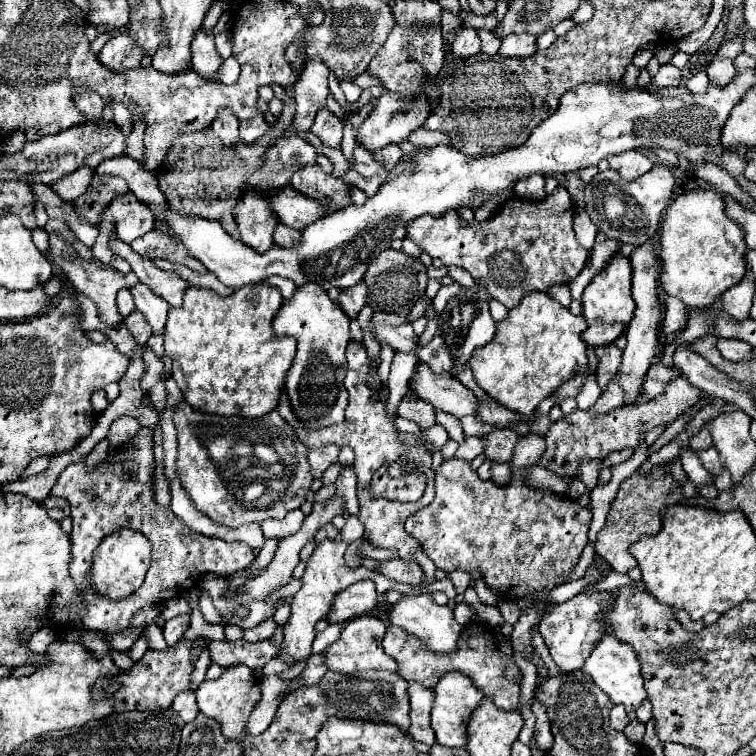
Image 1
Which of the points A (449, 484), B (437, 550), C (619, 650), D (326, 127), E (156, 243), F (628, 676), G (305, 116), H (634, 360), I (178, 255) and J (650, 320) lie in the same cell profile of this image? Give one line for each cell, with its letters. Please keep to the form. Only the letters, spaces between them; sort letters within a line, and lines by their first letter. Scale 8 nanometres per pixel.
A B
C F
D
E I
G
H J

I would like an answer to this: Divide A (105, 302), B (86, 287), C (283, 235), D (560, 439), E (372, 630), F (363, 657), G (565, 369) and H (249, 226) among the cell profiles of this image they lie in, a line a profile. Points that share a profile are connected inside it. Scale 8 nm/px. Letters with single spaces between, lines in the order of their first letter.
A B
C
D
E F
G
H

